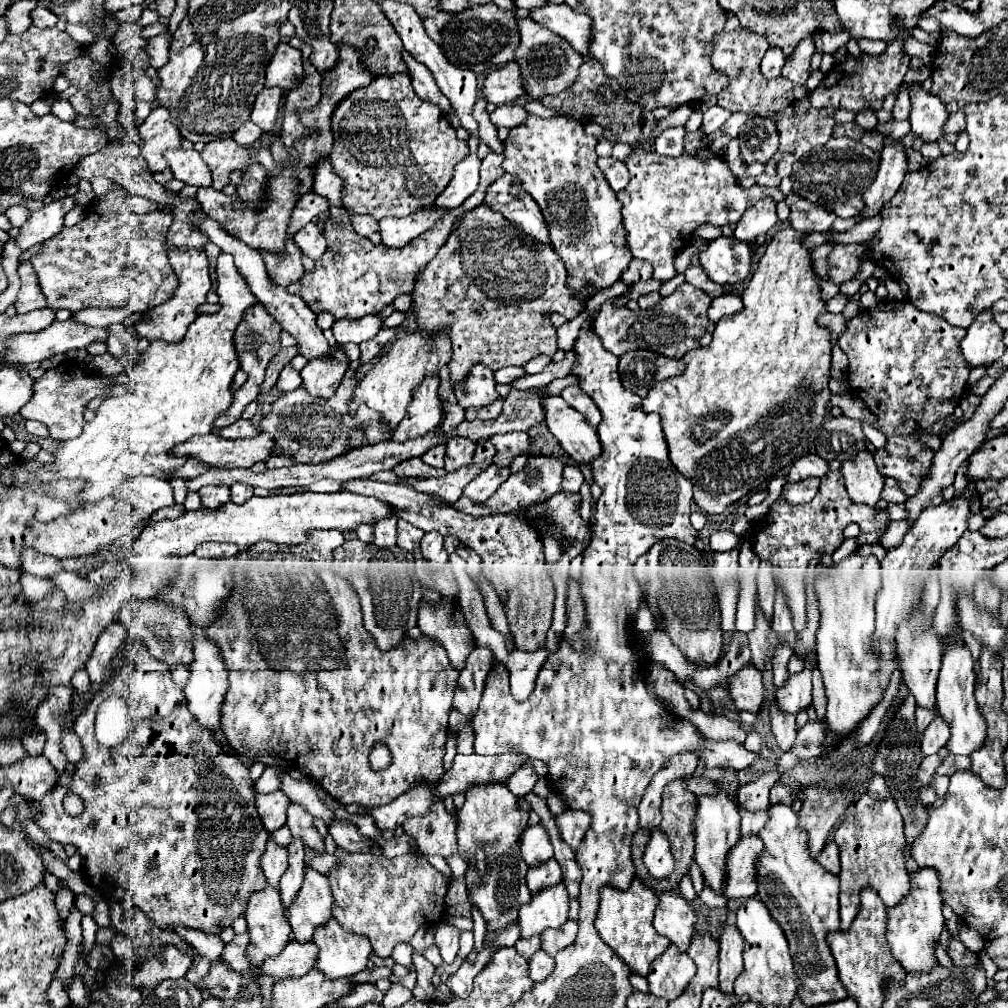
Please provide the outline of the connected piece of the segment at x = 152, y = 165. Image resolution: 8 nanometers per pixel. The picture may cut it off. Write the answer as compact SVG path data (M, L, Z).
M155 106L147 120L139 126L139 134L143 140L141 154L147 160L151 172L159 172L167 168L167 160L163 156L169 148L181 148L181 134L171 124L169 112L163 106Z

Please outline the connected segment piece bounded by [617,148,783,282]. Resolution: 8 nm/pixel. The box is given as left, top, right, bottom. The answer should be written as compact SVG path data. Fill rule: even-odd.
M635 148L627 160L631 182L617 194L623 202L623 224L627 228L627 248L633 258L653 264L653 278L667 282L675 276L675 254L685 248L687 238L703 222L739 222L743 212L761 198L783 200L779 188L765 186L739 186L737 178L729 170L729 164L715 156L711 150L703 150L699 156L681 154L679 158L661 156L657 152L645 152Z

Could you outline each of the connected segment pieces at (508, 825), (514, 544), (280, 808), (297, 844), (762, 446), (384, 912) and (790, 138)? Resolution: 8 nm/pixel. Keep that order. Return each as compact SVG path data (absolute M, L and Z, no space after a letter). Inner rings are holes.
M483 784L471 786L471 790L465 792L465 804L457 810L457 816L459 852L471 854L471 868L465 874L469 884L469 898L471 904L479 906L483 912L487 930L495 932L511 922L517 922L519 908L531 902L531 892L525 882L529 866L525 866L523 858L519 858L519 834L527 828L529 812L519 808L519 798L513 796L505 784ZM479 848L487 854L487 874L483 876L483 882L477 880L479 874L473 866L473 854Z
M353 480L345 482L343 490L367 494L379 498L381 502L393 508L397 518L411 522L413 526L431 532L437 530L439 534L447 536L453 534L457 540L469 548L473 548L483 560L483 574L505 602L505 614L515 638L515 646L523 652L535 652L545 646L545 634L551 628L553 616L553 600L555 590L553 582L549 582L549 574L545 570L543 558L543 544L539 542L535 530L525 526L519 514L493 514L493 516L469 516L453 506L445 506L435 502L427 494L419 494L407 486L399 484L385 484L375 480Z
M277 790L275 794L257 794L255 796L257 812L261 816L263 828L269 834L279 830L285 824L285 820L287 820L287 816L285 816L287 802L289 802L289 798L281 790Z
M293 836L291 842L287 844L287 852L289 852L289 868L283 874L281 884L279 884L283 906L287 906L287 902L291 902L291 898L295 898L295 894L299 892L299 886L303 884L303 874L305 874L305 846L303 846L303 840Z
M791 226L775 232L775 236L769 240L769 244L765 248L765 254L759 260L757 272L753 274L753 278L749 280L747 288L741 294L744 305L743 311L737 316L733 316L733 318L719 320L717 328L713 332L713 342L709 346L705 346L705 348L695 348L695 350L687 352L681 358L681 362L685 364L683 374L679 374L675 378L667 378L665 382L659 382L659 384L651 386L649 394L643 398L643 410L645 412L657 412L661 416L661 426L663 426L663 432L665 432L669 458L671 458L673 466L693 484L693 502L705 514L723 514L729 504L741 500L749 492L761 488L761 484L769 482L781 470L789 468L791 462L795 462L795 458L801 458L801 454L807 452L809 438L825 422L829 396L831 396L829 386L827 386L829 378L831 378L831 372L829 372L829 368L831 368L831 342L829 342L829 330L817 326L817 316L821 312L825 312L825 304L819 298L819 288L817 288L819 278L815 278L815 274L811 270L809 250L801 246L801 240L803 240L803 234L797 232L797 230L791 230Z
M381 852L377 856L369 854L343 854L331 872L327 874L333 892L333 918L351 932L363 934L371 940L373 952L379 958L391 956L399 942L409 942L421 926L435 926L445 916L445 894L449 888L449 878L437 872L423 854L403 854L397 858L385 858Z
M739 28L733 32L721 32L713 38L713 54L711 64L717 72L729 76L727 88L717 96L717 104L725 106L731 112L751 112L759 114L761 118L771 118L777 122L777 132L781 138L779 152L775 152L773 158L767 162L767 176L785 178L791 174L791 166L795 160L799 160L803 154L817 146L825 146L833 134L835 128L835 108L819 108L815 110L809 102L809 90L807 86L797 86L787 78L763 78L759 70L759 62L763 54L767 52L769 42L765 36L755 34L747 28Z

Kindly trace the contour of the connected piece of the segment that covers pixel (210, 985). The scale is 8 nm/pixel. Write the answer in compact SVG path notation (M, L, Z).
M215 960L215 962L211 962L209 974L199 984L195 984L195 988L201 992L207 990L211 996L219 996L223 1000L229 1000L239 994L241 974L227 970L227 966L223 966L223 962Z

